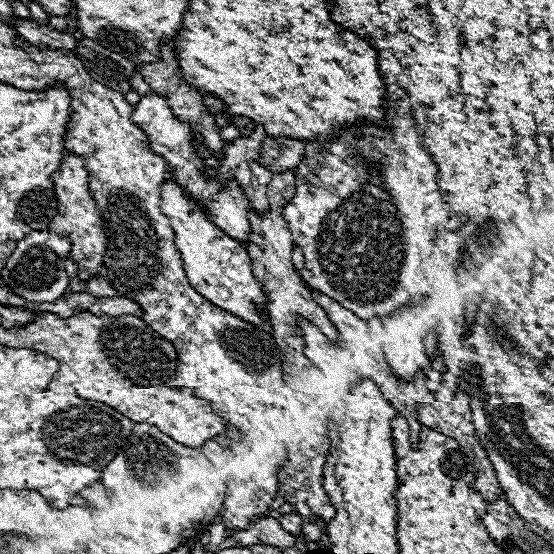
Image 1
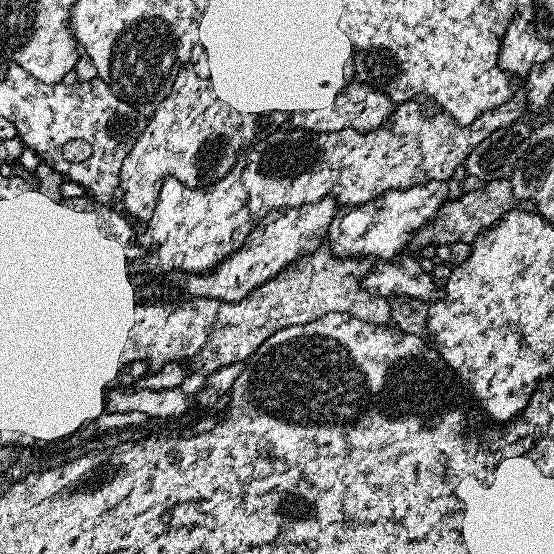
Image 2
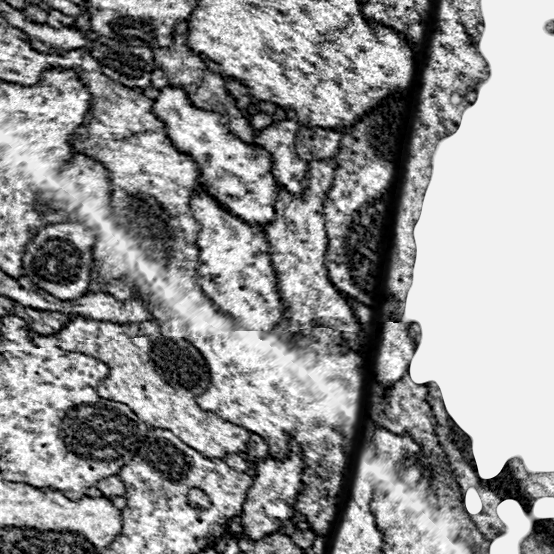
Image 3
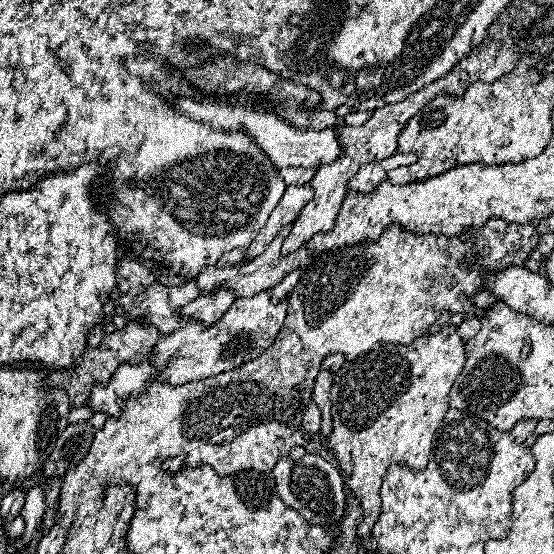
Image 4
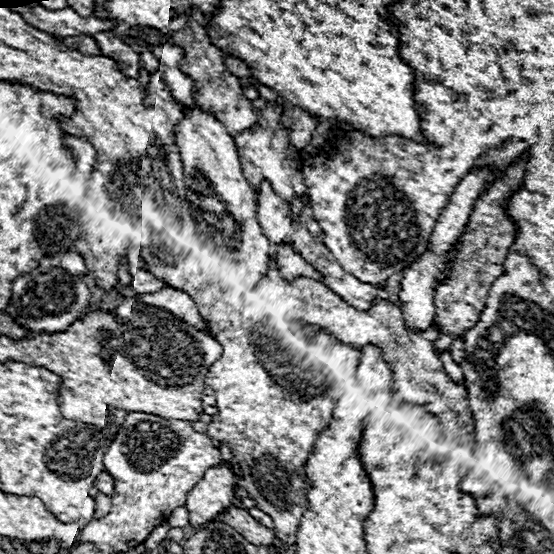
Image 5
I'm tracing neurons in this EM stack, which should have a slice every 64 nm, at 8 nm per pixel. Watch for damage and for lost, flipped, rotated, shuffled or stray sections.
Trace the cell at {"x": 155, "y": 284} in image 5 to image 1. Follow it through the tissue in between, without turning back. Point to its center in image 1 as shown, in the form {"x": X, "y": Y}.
{"x": 97, "y": 287}

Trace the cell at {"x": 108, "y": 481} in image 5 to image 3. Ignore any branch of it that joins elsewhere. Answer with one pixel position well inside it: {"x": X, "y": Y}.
{"x": 112, "y": 487}

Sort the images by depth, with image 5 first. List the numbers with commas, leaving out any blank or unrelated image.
5, 4, 1, 3, 2

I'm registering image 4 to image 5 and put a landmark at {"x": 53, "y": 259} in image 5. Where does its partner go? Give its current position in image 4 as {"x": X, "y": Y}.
{"x": 285, "y": 489}

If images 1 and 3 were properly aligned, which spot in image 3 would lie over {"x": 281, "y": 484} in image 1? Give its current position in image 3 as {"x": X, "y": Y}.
{"x": 296, "y": 503}

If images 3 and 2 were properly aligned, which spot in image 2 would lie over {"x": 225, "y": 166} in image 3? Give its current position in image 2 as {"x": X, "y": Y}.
{"x": 377, "y": 226}

